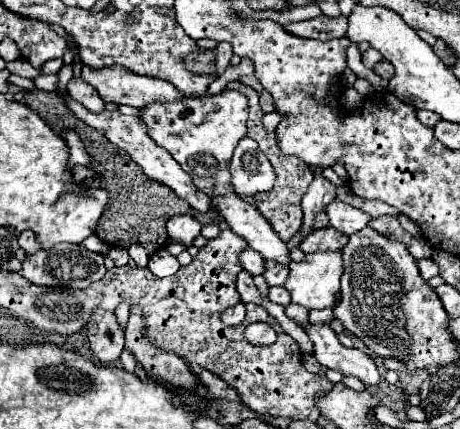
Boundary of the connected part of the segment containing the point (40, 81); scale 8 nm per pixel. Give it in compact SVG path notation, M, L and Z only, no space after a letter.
M56 74L36 76L36 78L32 78L32 82L38 90L44 90L44 92L58 90L58 76Z

